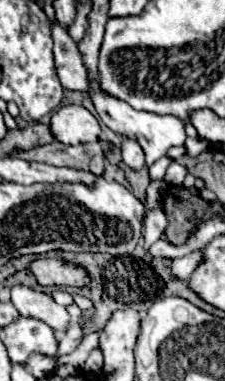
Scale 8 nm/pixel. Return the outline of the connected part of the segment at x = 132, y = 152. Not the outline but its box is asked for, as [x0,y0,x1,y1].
[121,137,145,169]

